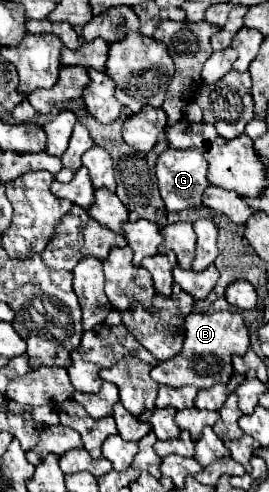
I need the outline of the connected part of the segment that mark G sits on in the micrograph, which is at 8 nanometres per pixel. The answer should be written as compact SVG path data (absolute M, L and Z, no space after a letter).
M167 149L165 153L159 155L157 159L157 181L159 181L159 191L161 199L165 203L167 211L183 211L183 209L197 209L203 205L203 193L209 187L207 181L207 163L205 157L201 155L201 149Z

